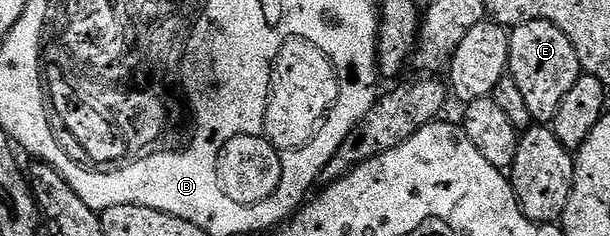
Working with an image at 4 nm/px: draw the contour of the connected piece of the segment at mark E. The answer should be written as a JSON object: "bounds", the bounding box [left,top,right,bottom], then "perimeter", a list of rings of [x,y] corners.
{"bounds":[508,21,583,123],"perimeter":[[[529,21],[515,25],[510,34],[510,67],[508,73],[513,77],[516,87],[524,97],[528,111],[538,123],[554,120],[565,96],[572,91],[578,78],[583,75],[582,64],[564,31],[547,21]]]}

